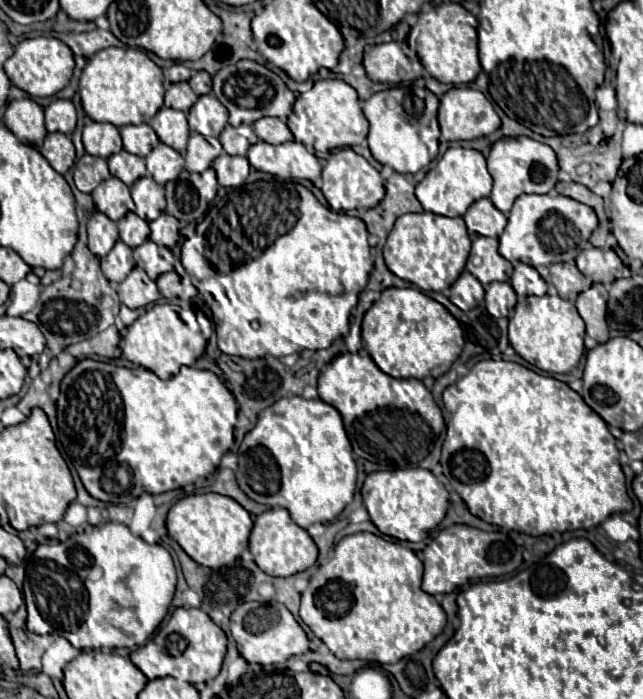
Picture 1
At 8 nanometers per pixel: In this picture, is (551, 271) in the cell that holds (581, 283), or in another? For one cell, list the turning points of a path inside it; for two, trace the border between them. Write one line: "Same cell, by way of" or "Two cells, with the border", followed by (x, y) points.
Same cell, by way of (566, 275)

